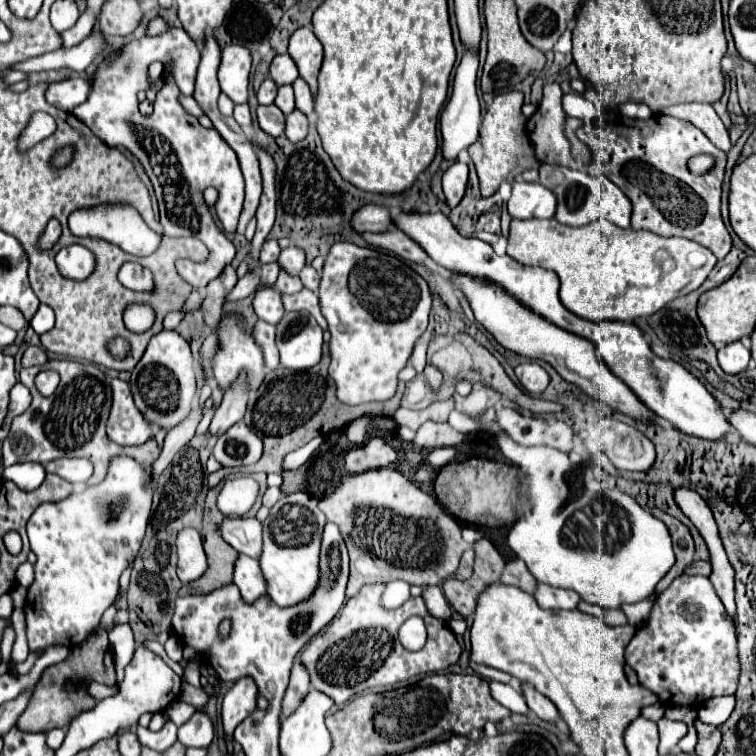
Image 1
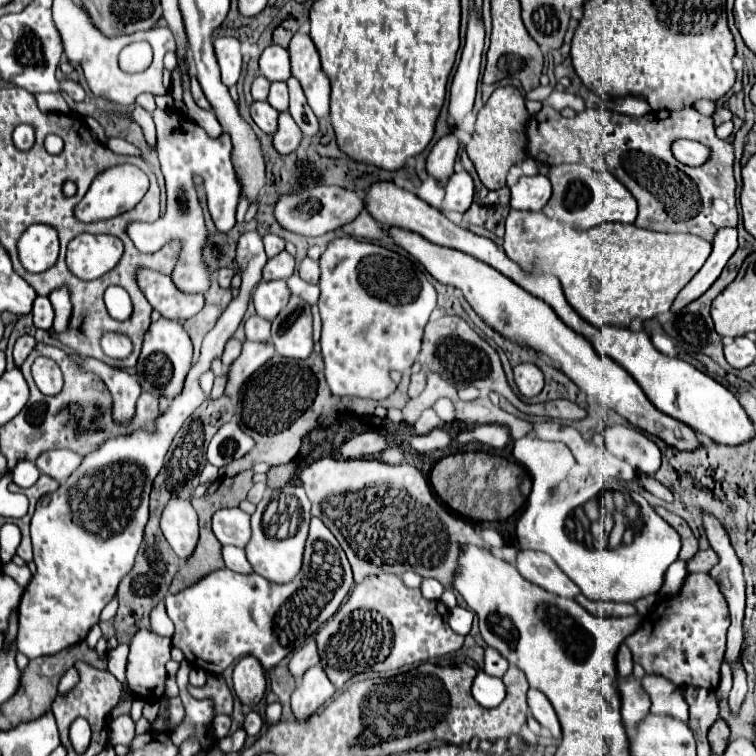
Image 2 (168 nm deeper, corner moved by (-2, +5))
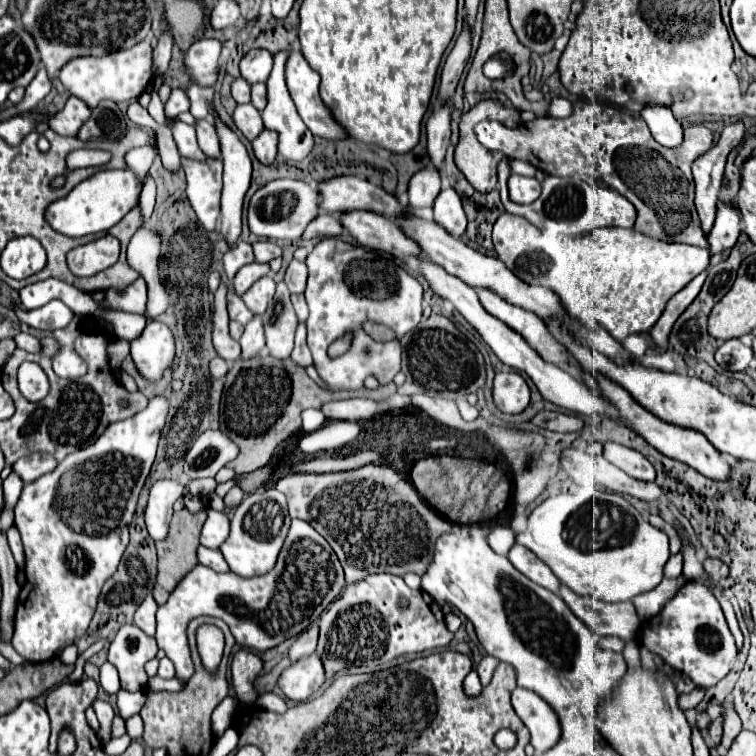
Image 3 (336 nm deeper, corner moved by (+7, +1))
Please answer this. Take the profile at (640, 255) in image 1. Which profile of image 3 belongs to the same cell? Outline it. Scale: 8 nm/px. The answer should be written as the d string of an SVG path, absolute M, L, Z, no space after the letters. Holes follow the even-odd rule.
M510 212L496 220L492 240L498 258L520 280L554 290L570 318L584 326L596 320L618 342L628 334L648 332L666 302L708 268L710 260L704 248L662 242L628 228L596 228L584 236L564 238L564 244L552 244L526 218Z

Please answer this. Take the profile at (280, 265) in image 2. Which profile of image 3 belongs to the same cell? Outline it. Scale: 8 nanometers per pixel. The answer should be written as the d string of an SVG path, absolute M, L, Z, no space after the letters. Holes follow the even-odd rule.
M252 262L252 264L246 264L234 278L234 290L236 294L244 294L258 278L262 276L268 276L270 274L270 266L268 264L260 264L260 262Z

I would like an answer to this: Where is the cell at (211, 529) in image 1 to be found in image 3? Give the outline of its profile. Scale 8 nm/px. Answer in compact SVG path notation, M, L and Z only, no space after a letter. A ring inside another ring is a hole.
M182 508L172 518L168 538L164 542L156 542L156 548L158 548L158 580L156 580L156 586L154 586L154 600L158 604L164 604L168 600L168 594L178 586L178 582L192 568L198 566L196 550L200 546L198 538L200 538L200 528L202 528L204 520L206 520L206 512L204 510L200 510L198 514L192 514L188 508Z

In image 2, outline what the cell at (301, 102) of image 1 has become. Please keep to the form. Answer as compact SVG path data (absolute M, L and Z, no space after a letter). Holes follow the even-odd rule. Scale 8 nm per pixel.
M289 78L287 80L289 86L289 114L291 118L297 122L297 126L303 132L303 138L311 138L319 132L319 122L313 114L313 110L307 106L307 98L297 82L297 78Z

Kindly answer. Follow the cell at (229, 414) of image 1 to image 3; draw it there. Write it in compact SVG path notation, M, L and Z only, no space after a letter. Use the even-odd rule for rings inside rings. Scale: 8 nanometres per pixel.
M254 316L248 324L246 330L240 338L240 346L242 346L242 360L250 360L254 358L262 348L264 348L264 330L262 330L262 318Z

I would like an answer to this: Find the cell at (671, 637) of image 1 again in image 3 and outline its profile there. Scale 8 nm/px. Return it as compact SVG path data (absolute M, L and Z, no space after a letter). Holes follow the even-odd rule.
M686 582L674 598L666 602L658 616L644 622L638 644L654 656L660 656L674 670L690 676L690 680L700 688L716 686L732 670L738 652L718 600L710 588L700 582Z

